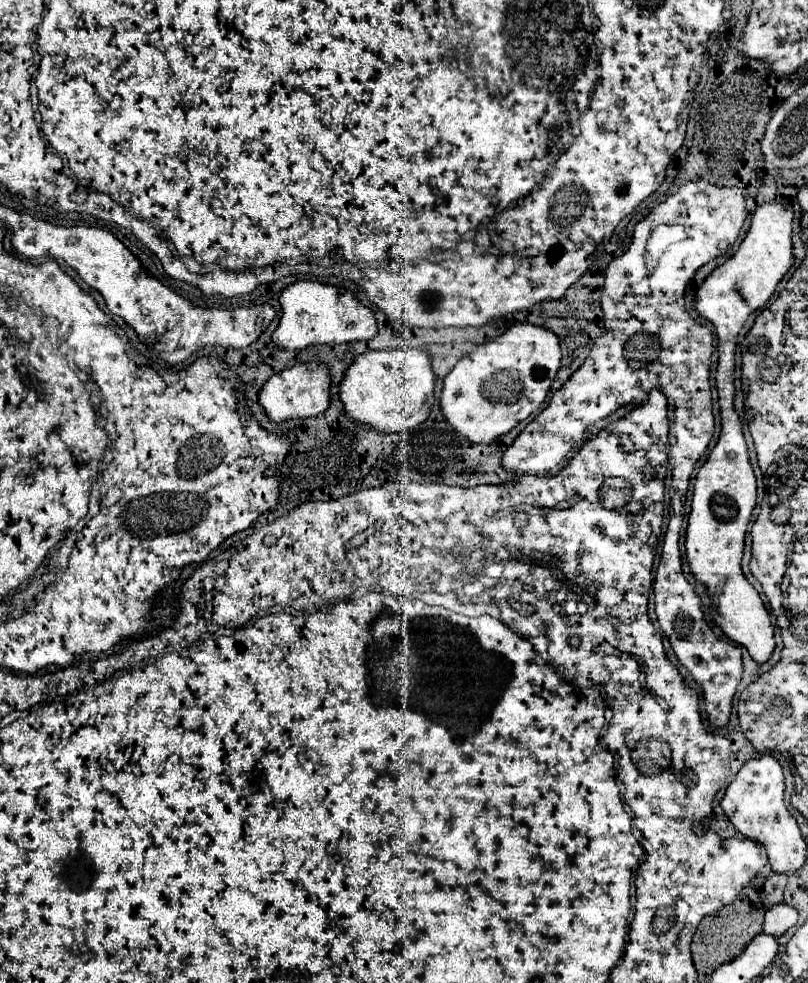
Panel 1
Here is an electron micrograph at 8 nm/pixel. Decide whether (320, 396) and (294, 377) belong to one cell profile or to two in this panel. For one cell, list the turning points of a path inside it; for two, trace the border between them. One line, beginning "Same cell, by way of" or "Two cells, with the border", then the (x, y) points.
Same cell, by way of (311, 385)

